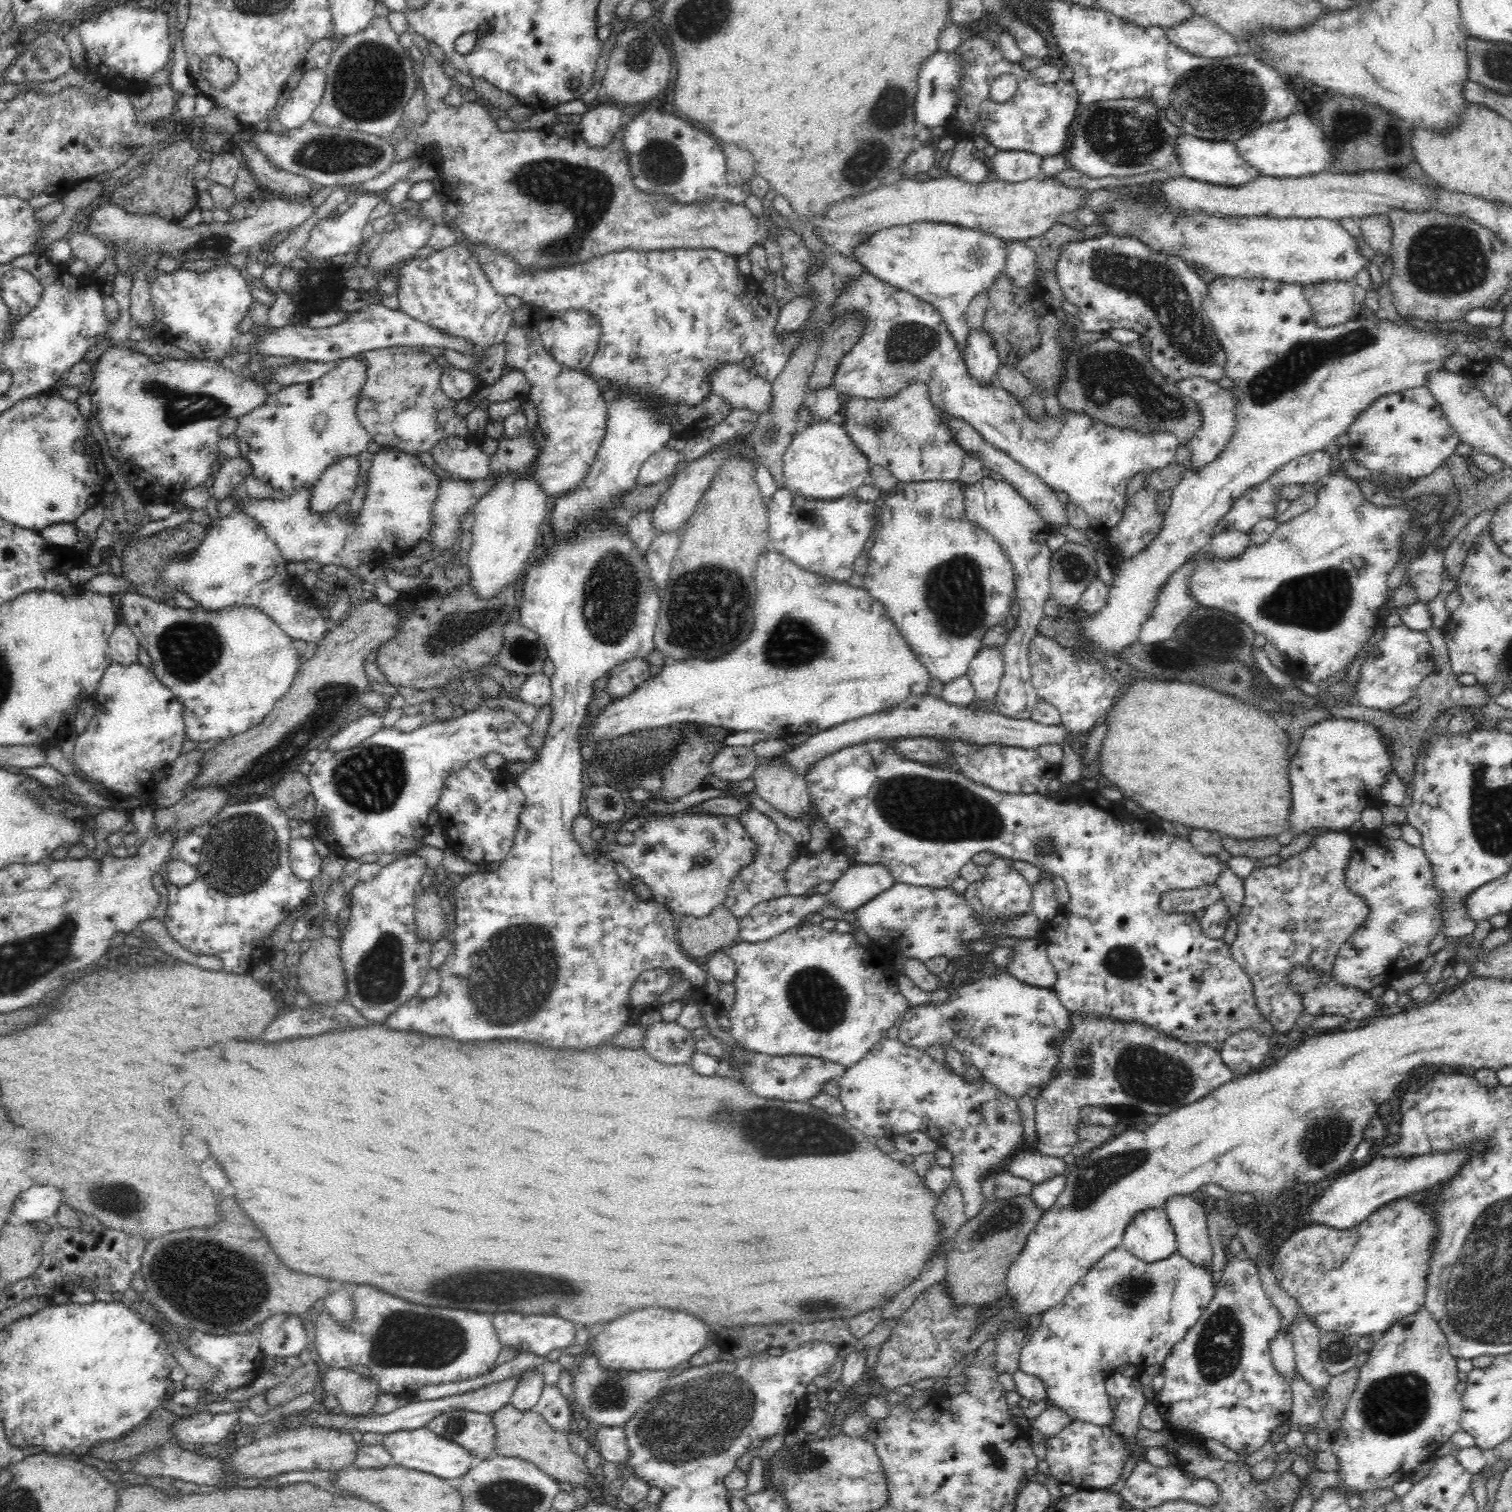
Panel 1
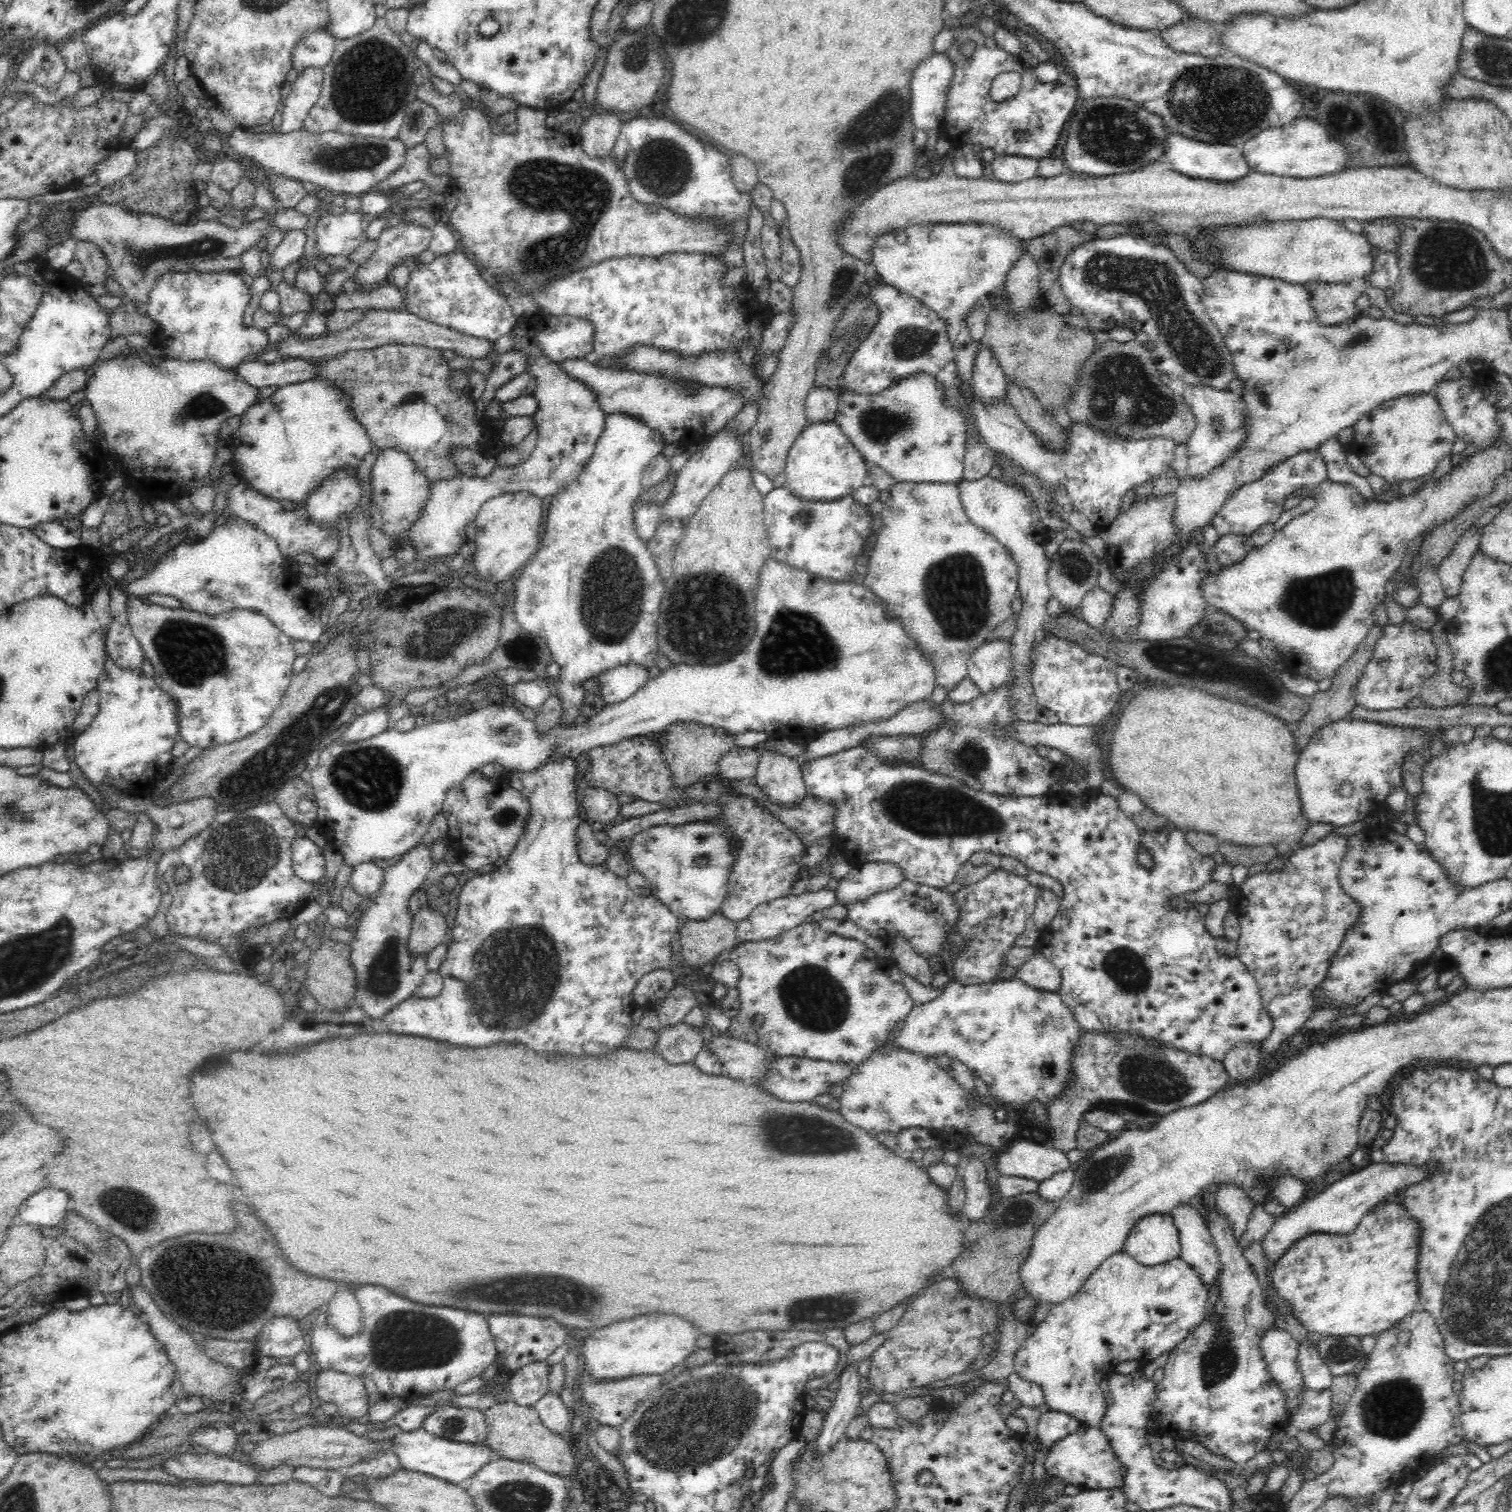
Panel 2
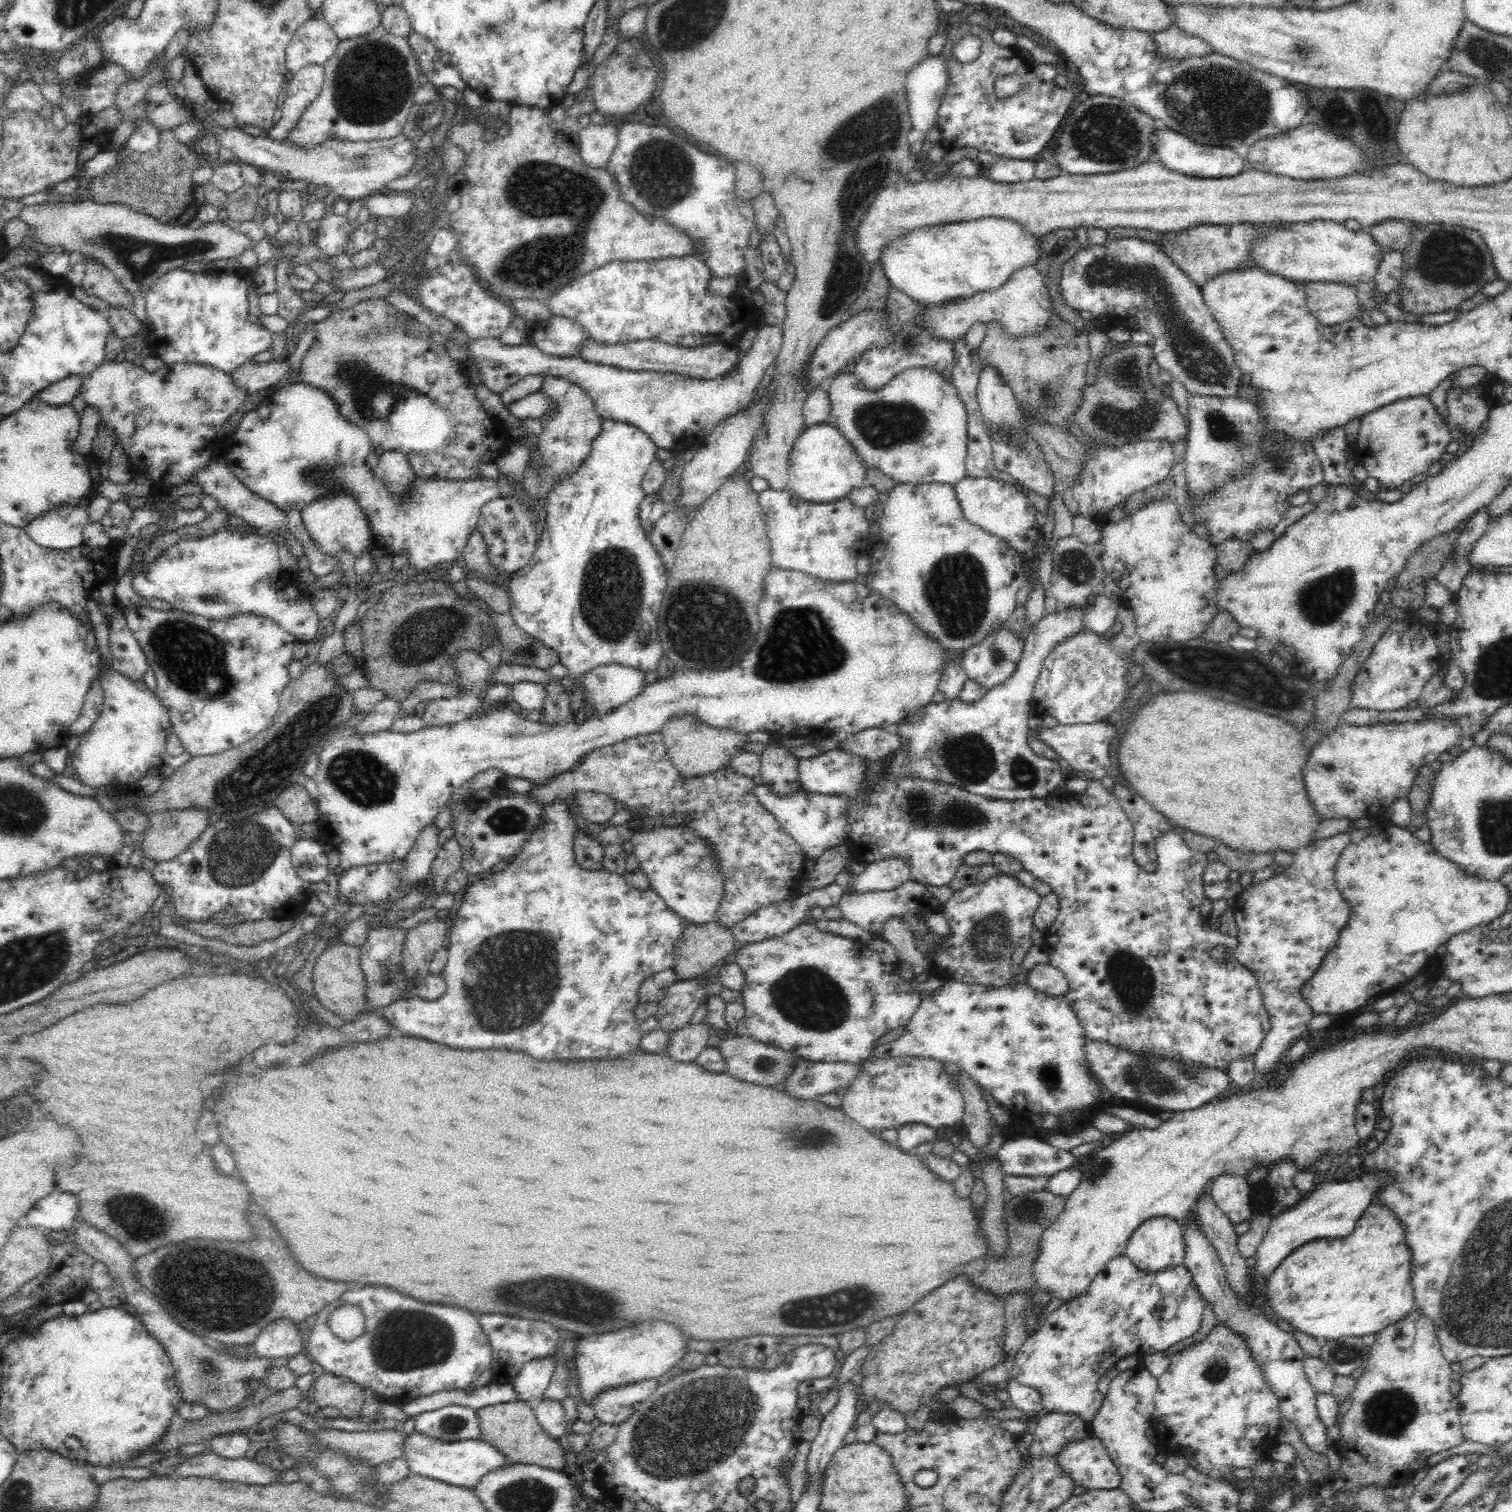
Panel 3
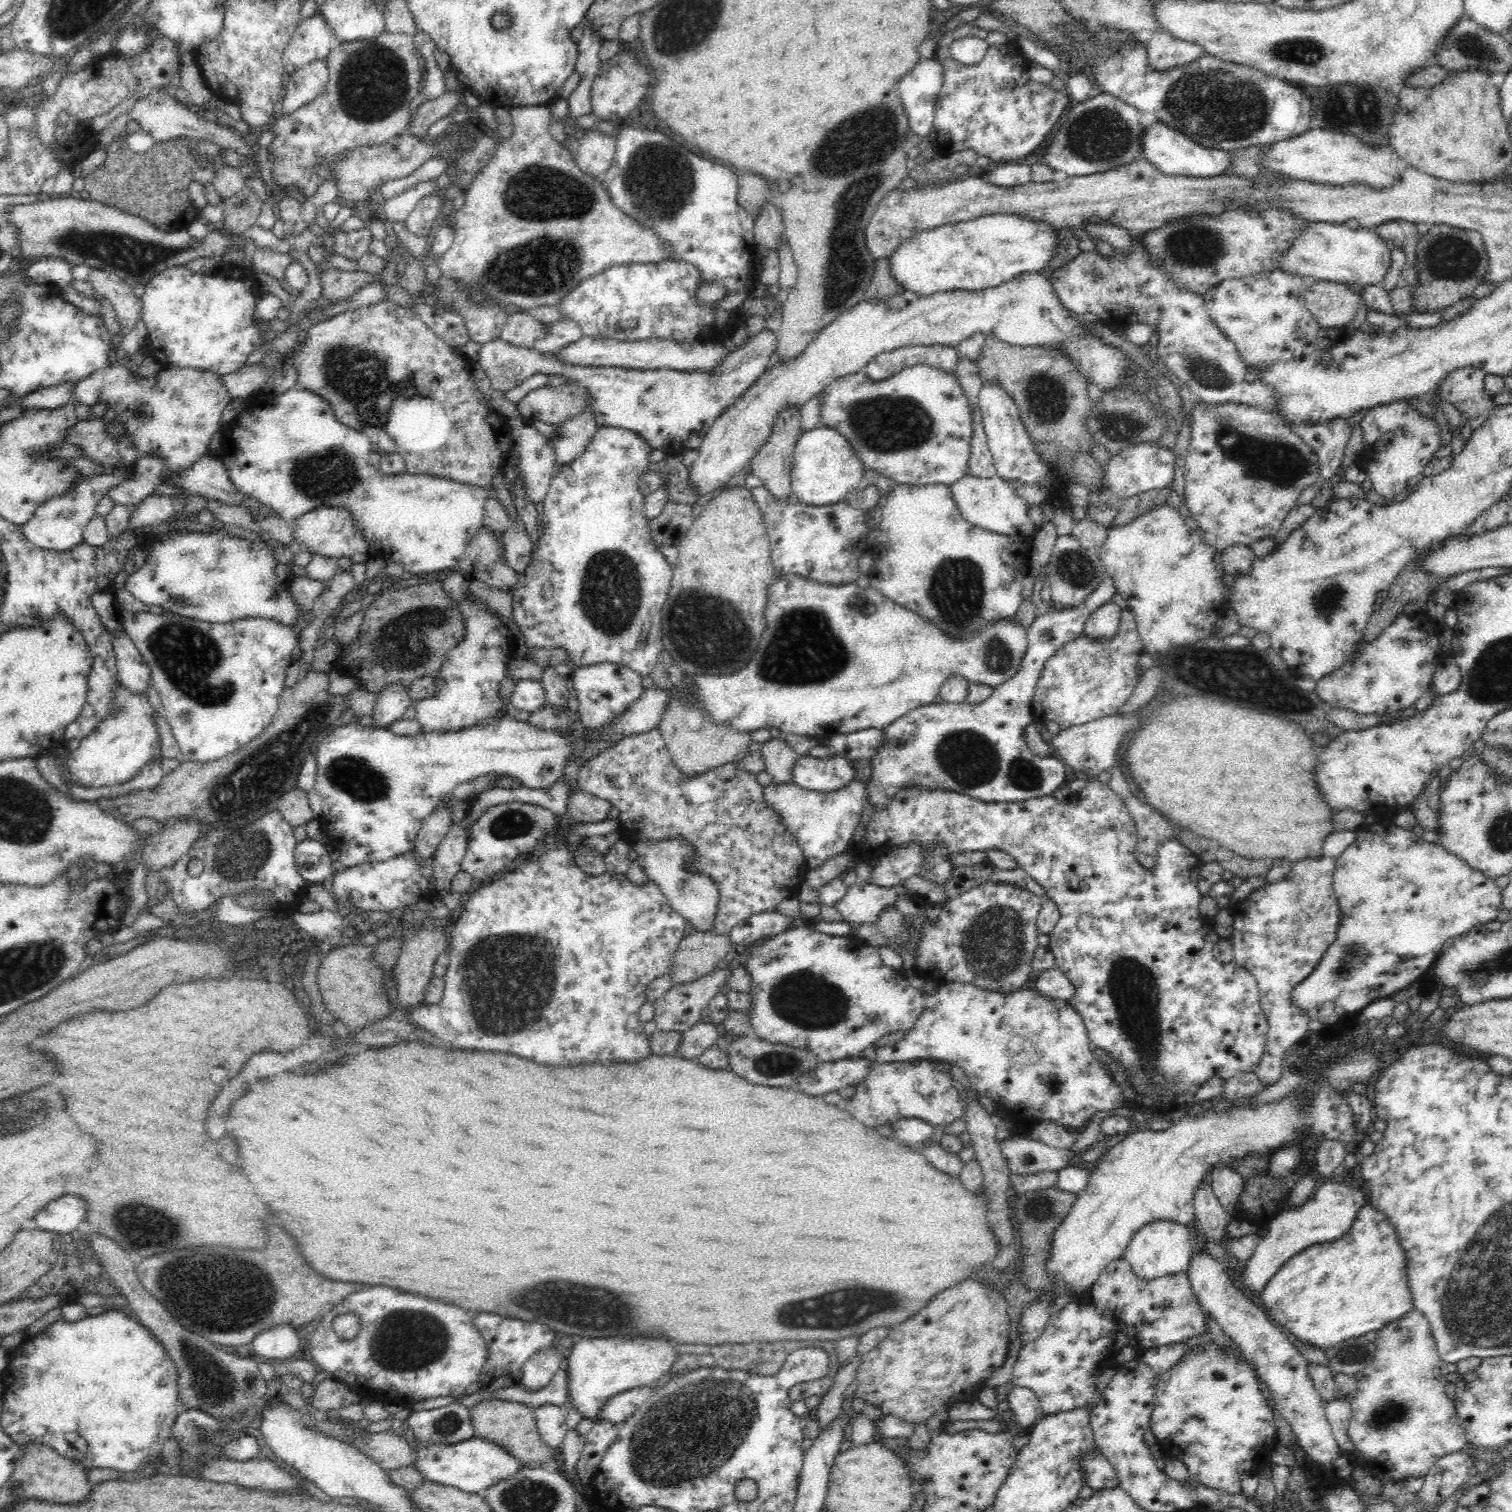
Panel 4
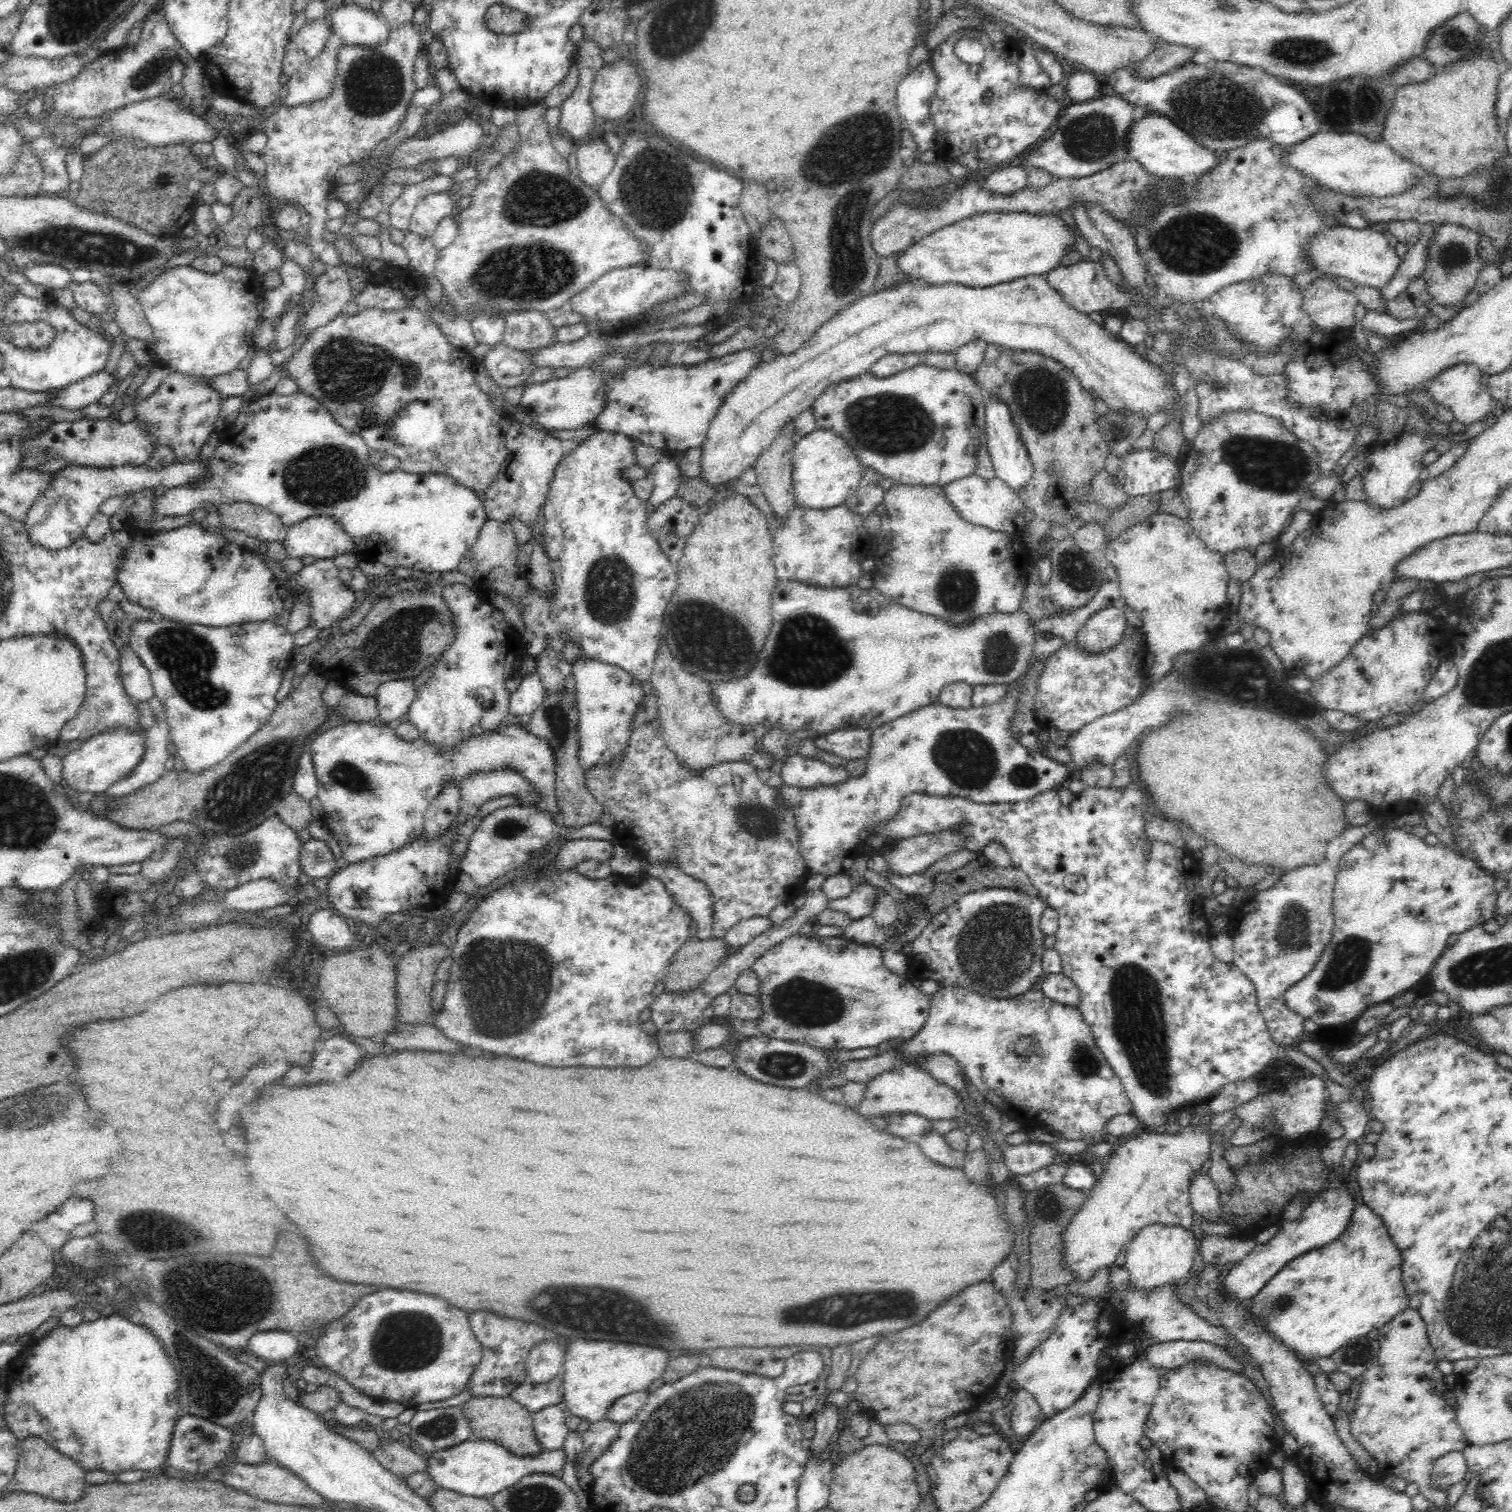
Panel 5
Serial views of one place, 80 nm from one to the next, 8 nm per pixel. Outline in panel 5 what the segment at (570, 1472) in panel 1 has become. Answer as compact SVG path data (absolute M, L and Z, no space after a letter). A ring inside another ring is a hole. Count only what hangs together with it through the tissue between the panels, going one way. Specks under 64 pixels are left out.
M511 1396L472 1397L458 1407L462 1409L462 1414L466 1417L473 1439L494 1441L516 1456L534 1456L540 1452L540 1445L534 1437L534 1425L530 1411L518 1404Z

